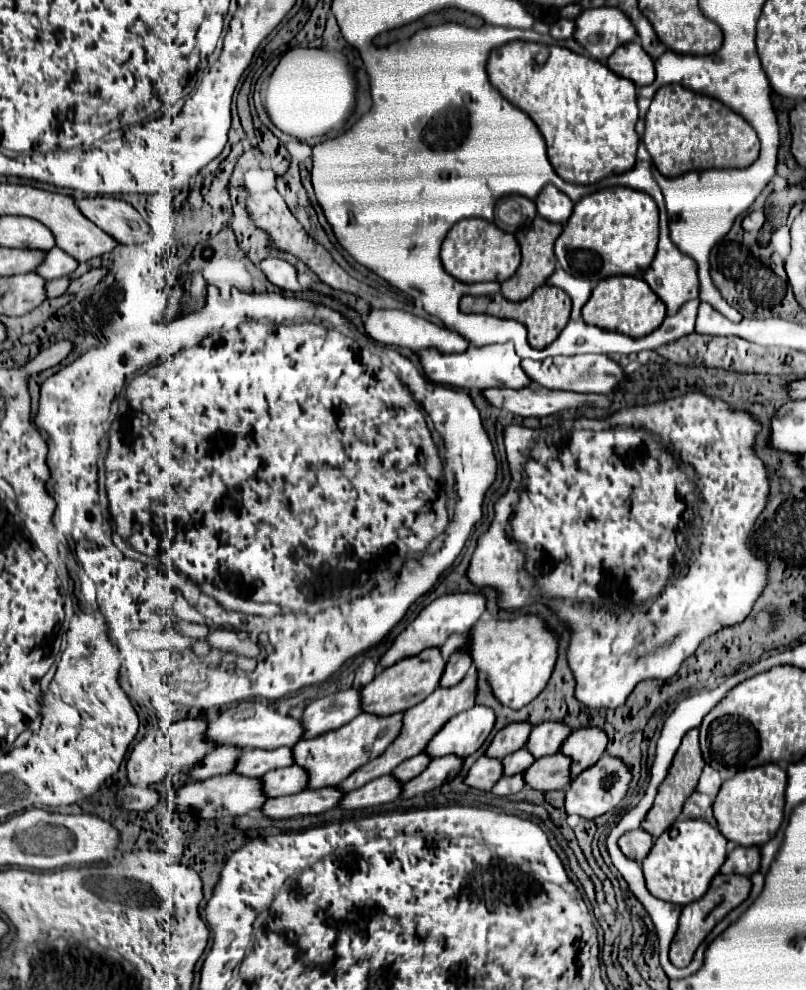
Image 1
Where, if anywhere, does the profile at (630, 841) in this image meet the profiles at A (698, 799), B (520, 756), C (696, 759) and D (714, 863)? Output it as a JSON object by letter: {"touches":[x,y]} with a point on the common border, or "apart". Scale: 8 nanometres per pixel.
{"A":"apart","B":"apart","C":{"touches":[647,832]},"D":{"touches":[649,851]}}

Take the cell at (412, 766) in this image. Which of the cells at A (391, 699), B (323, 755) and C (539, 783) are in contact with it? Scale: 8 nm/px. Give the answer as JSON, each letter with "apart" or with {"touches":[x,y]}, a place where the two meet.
{"A":"apart","B":"apart","C":"apart"}

